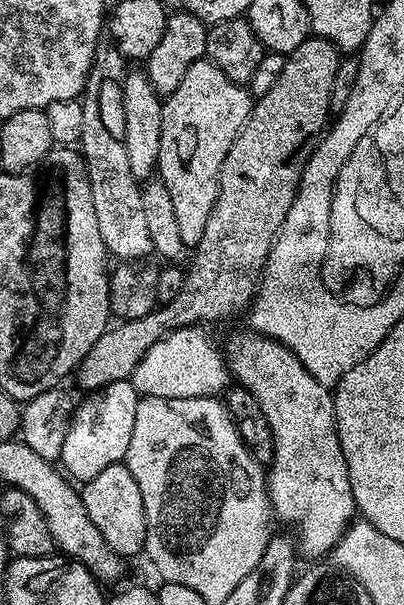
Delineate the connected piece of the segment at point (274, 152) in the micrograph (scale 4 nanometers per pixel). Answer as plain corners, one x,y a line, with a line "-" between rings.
317,37
304,40
295,51
286,56
286,64
284,69
280,69
280,77
276,77
276,85
272,85
268,93
253,100
248,121
242,124
236,141
232,141
232,149
228,149
224,157
218,171
218,196
209,208
210,216
202,227
194,260
191,261
190,268
185,268
180,293
176,293
172,302
161,304
150,314
119,322
119,327
114,325
104,332
100,341
96,341
92,349
88,349
88,353
76,368
78,383
83,387
83,392
93,393
99,387
107,387
112,381
130,379
144,353
148,353
148,349
152,349
156,341
160,341
171,331
177,331
179,327
193,328
194,323
214,323
217,319
238,315
242,310
245,312
253,304
262,271
266,267
266,258
274,248
274,239
282,228
288,209
292,209
292,201
298,192
298,183
302,180
306,162
310,160
310,154
327,130
328,120
332,115
329,109
329,93
339,62
338,48
326,39

